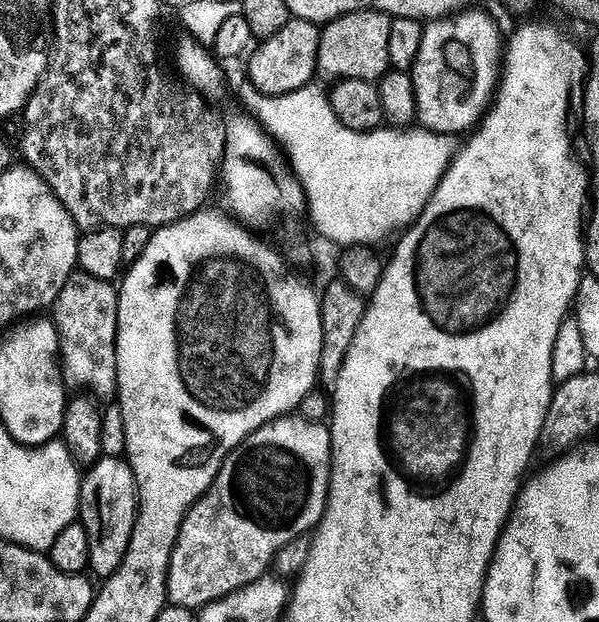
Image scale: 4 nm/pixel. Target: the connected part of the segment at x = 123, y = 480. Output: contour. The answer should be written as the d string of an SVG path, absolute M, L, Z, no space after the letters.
M103 457L95 466L83 475L80 483L79 521L86 528L86 536L90 536L90 570L100 580L113 578L118 568L126 560L126 552L130 548L130 540L134 536L134 528L140 516L140 491L136 489L136 477L132 467L124 458Z

